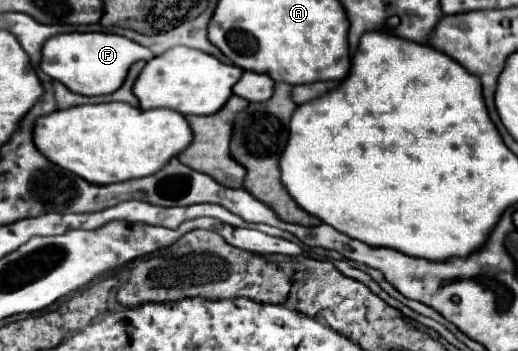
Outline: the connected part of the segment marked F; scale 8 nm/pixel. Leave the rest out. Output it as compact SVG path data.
M65 33L65 35L53 35L53 39L45 41L45 47L41 49L41 71L47 73L51 79L61 81L67 89L81 95L107 95L121 87L125 81L127 69L131 63L145 59L149 61L153 53L123 37L113 33Z

